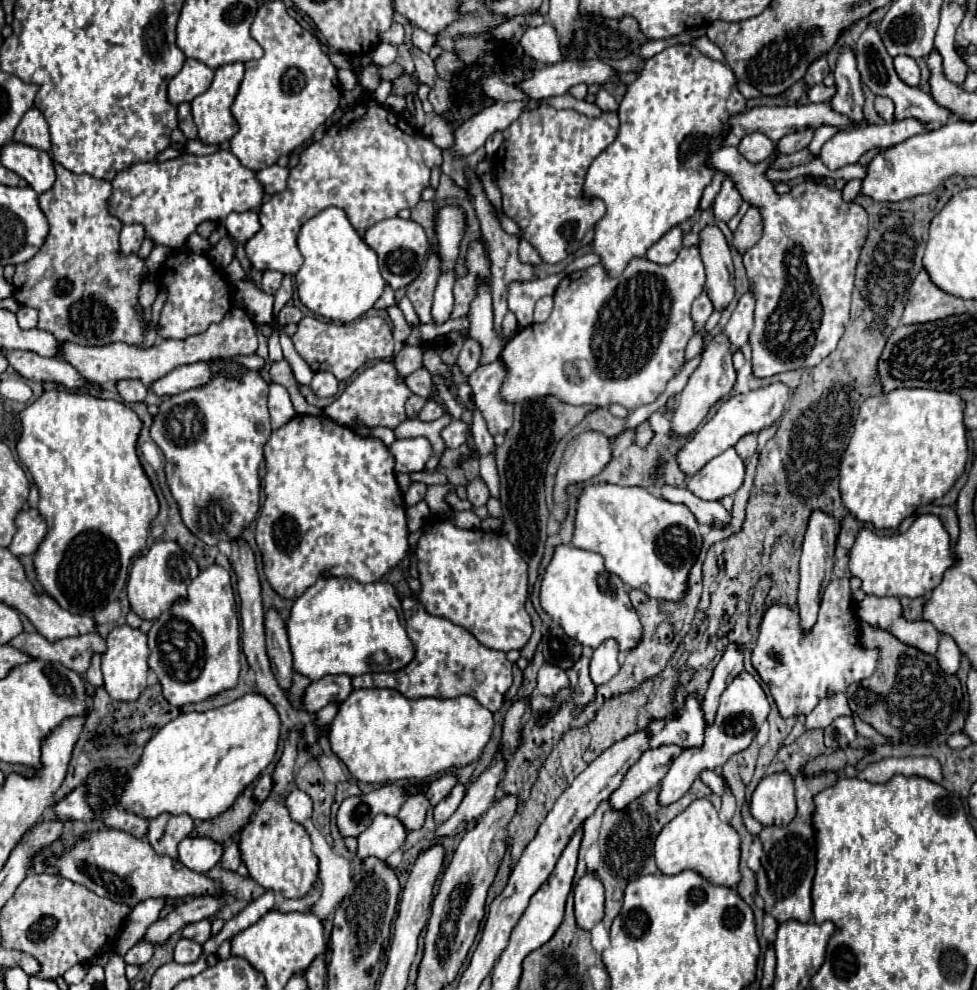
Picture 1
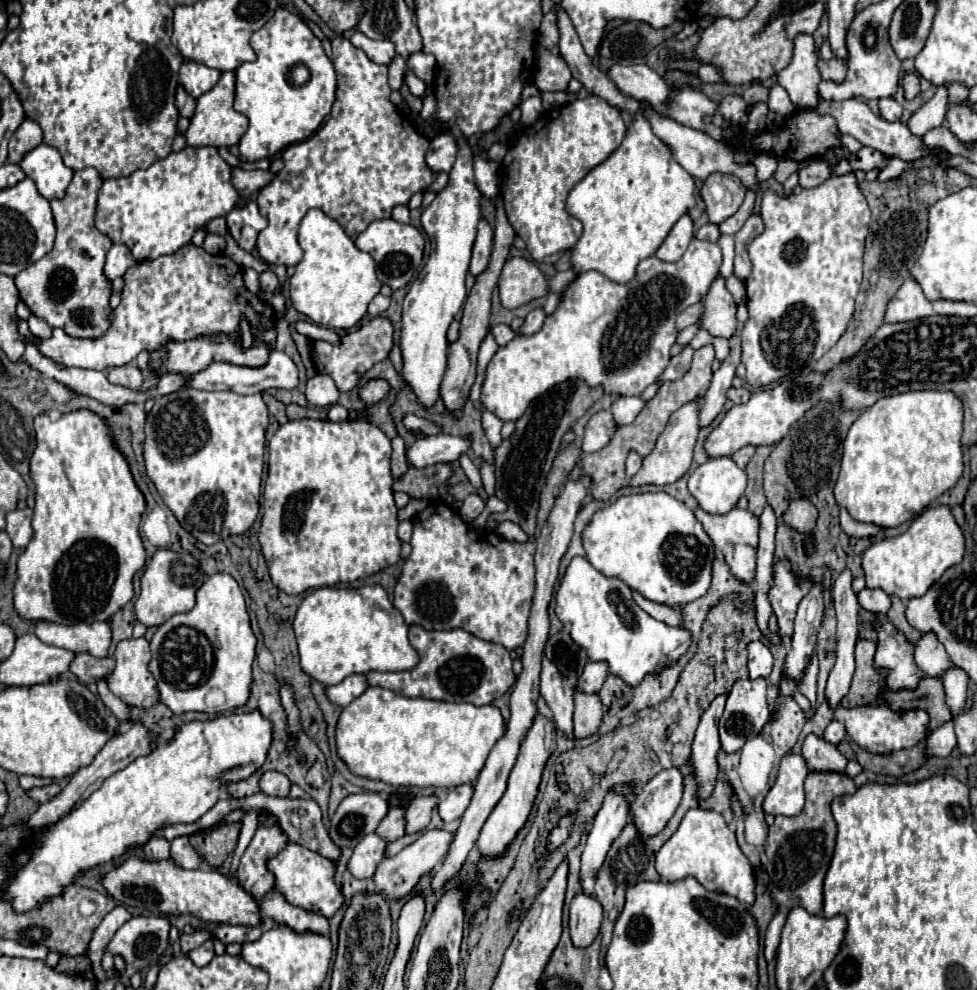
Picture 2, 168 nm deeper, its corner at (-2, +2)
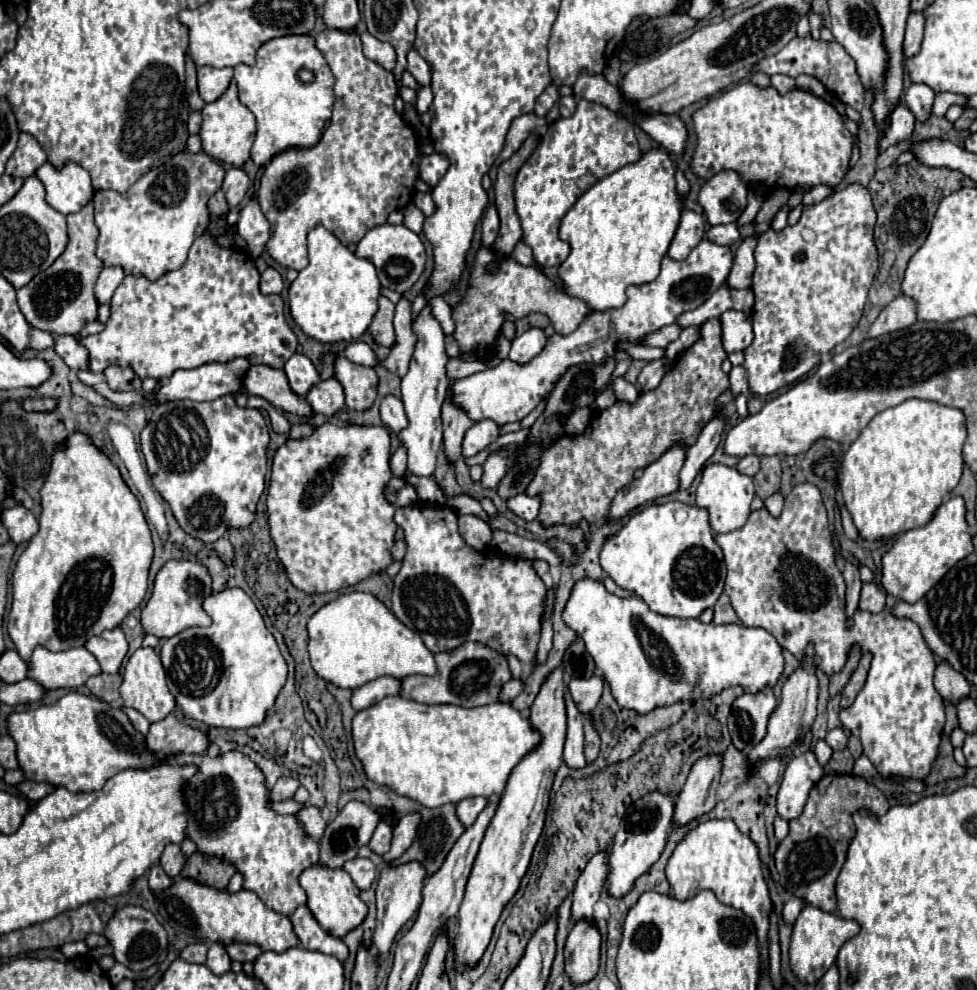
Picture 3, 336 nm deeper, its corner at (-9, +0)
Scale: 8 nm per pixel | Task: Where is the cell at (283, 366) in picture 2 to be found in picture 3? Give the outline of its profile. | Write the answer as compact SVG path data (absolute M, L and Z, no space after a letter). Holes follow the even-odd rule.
M294 353L286 365L284 365L284 371L286 371L286 377L288 377L288 383L290 383L290 389L298 395L298 397L304 397L308 393L308 389L316 383L316 367L312 365L312 361L300 353Z

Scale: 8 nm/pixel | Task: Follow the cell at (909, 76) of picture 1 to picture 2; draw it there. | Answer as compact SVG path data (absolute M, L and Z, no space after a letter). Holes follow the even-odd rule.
M915 73L903 77L903 91L905 91L905 99L915 99L919 95L919 77Z

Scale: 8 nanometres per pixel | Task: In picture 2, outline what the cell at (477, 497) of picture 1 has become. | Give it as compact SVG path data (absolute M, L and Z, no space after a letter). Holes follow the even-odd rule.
M469 495L469 497L463 501L461 509L459 509L459 517L461 517L465 523L471 523L473 519L477 519L477 517L481 515L483 509L485 509L483 499L481 499L479 495Z

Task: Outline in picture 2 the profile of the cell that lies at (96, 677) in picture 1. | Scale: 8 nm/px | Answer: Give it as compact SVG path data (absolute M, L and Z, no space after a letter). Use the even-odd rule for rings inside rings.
M99 681L99 683L97 683L97 689L99 689L99 695L101 695L103 703L113 711L113 715L115 715L121 723L129 723L129 707L127 707L119 697L115 697L115 695L109 691L107 683L105 683L105 681Z

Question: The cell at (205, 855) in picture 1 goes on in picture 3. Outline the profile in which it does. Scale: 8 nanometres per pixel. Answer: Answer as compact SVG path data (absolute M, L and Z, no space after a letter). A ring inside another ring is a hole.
M170 843L170 845L164 849L164 853L160 855L160 863L162 863L164 871L166 871L172 879L176 879L176 877L180 875L182 867L186 865L186 855L182 853L180 845Z

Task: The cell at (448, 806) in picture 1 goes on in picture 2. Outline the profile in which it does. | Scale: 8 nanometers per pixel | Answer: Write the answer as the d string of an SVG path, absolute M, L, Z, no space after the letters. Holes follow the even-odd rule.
M461 785L455 789L449 789L445 797L441 797L439 801L439 815L445 823L451 821L459 821L465 813L465 809L469 807L473 797L473 787L471 785Z

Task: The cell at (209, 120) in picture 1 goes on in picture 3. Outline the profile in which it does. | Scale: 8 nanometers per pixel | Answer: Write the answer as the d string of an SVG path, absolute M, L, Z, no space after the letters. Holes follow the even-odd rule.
M236 81L230 83L230 87L224 91L220 99L206 103L206 107L202 109L202 127L198 133L202 139L202 149L224 165L232 165L232 167L244 165L244 161L250 157L254 133L256 133L256 119L252 111L240 103Z

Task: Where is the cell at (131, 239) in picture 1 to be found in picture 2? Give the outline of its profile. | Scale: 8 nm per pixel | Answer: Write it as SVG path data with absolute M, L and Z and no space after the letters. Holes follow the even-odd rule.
M113 245L107 253L107 261L105 261L105 267L103 267L103 273L109 281L113 281L115 277L121 277L129 267L133 265L133 259L131 259L131 253L125 245Z

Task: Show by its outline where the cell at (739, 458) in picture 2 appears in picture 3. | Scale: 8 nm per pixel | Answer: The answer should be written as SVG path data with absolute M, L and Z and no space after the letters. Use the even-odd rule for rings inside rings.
M746 455L746 457L742 457L742 459L738 461L738 465L736 465L736 469L738 469L740 473L746 473L746 475L754 475L754 473L758 471L758 467L760 467L758 455Z

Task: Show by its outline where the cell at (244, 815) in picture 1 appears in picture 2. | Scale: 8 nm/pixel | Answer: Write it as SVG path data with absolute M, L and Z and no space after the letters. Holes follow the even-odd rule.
M239 823L221 825L215 829L207 829L201 835L191 835L189 841L205 863L209 863L211 867L221 867L223 861L227 859L227 855L233 853L233 849L237 845L239 829L241 829Z

